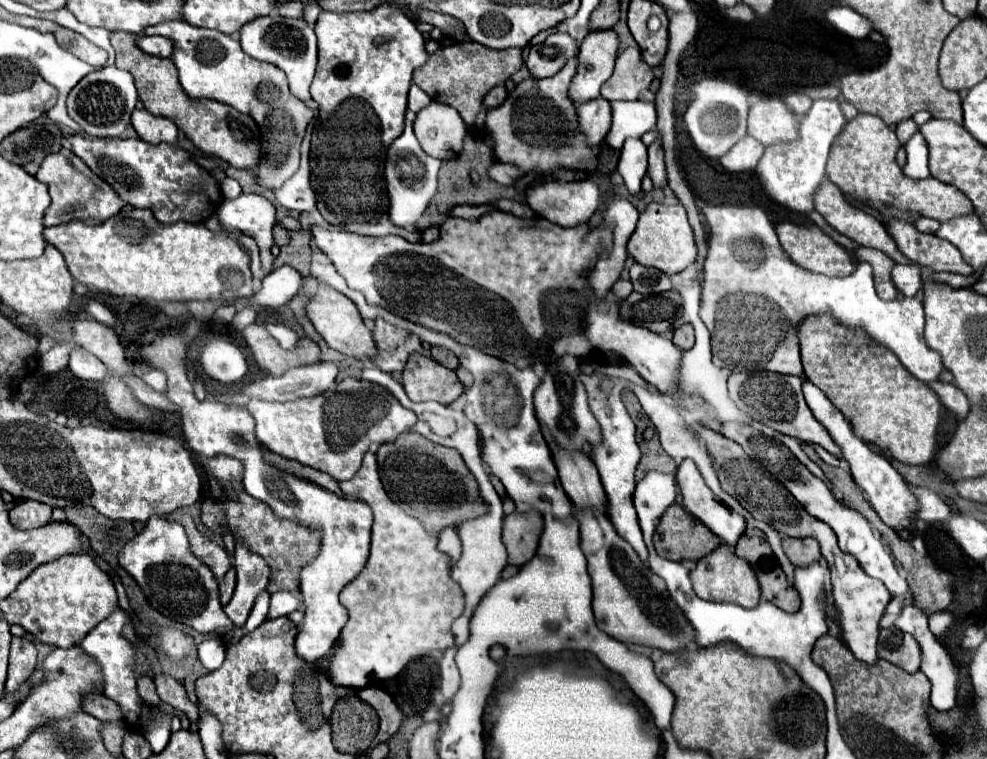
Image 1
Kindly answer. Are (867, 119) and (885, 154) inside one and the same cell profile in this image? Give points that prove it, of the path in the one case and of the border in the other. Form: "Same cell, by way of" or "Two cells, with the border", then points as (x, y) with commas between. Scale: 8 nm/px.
Same cell, by way of (881, 154)

